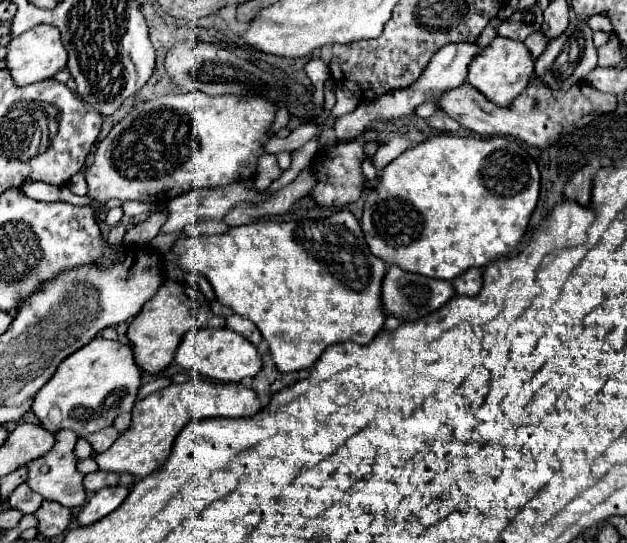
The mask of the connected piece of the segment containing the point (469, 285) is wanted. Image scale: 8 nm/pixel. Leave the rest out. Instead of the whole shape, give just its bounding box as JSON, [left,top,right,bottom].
[453,269,483,295]

